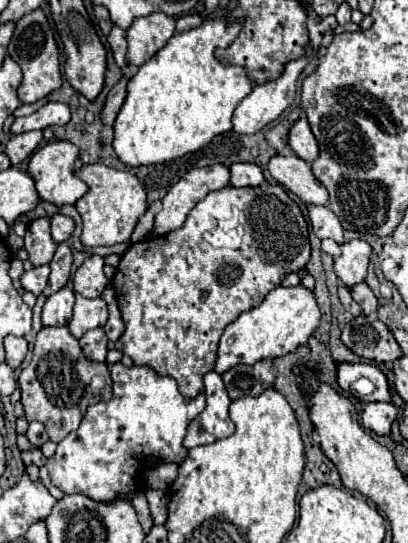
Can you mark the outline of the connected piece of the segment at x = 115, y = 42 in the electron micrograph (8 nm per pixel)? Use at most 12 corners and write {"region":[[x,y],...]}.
{"region":[[113,26],[107,42],[111,46],[115,64],[123,68],[127,40],[125,30]]}

